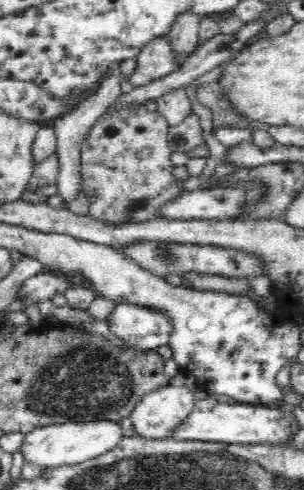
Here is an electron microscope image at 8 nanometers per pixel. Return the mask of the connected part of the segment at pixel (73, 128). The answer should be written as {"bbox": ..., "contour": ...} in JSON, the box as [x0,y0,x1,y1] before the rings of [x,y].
{"bbox":[54,76,123,210],"contour":[[[116,76],[103,77],[100,84],[92,92],[88,92],[82,100],[78,101],[70,111],[58,115],[54,120],[54,129],[57,133],[57,154],[59,155],[59,174],[57,177],[57,193],[62,197],[63,206],[60,210],[69,210],[69,205],[80,195],[82,189],[81,145],[96,123],[96,120],[111,104],[119,99],[123,93],[120,91],[120,78]]]}

